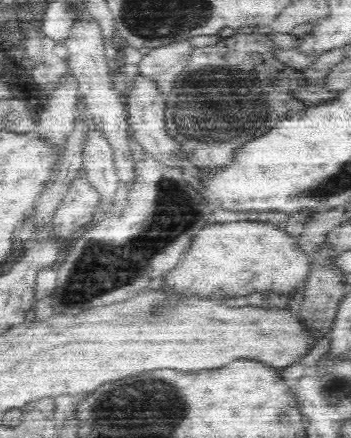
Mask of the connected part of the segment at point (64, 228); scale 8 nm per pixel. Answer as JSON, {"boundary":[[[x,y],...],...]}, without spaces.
{"boundary":[[[73,179],[69,181],[65,199],[55,211],[53,221],[57,235],[71,235],[79,231],[83,225],[95,223],[95,207],[99,203],[99,195],[95,195],[93,187],[85,179]]]}

